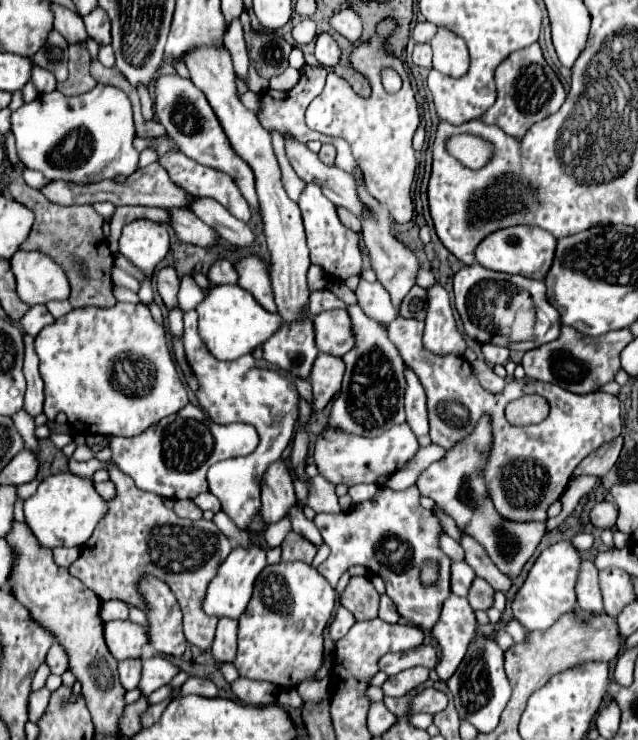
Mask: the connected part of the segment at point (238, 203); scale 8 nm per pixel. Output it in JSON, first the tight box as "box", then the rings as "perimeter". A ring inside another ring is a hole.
{"box":[159,148,251,220],"perimeter":[[[171,148],[167,154],[163,154],[163,156],[159,158],[159,164],[167,170],[167,174],[171,174],[171,180],[173,180],[177,186],[181,186],[183,190],[187,190],[189,194],[209,196],[209,198],[221,202],[221,204],[223,204],[233,216],[237,216],[239,220],[249,220],[249,216],[251,216],[249,204],[247,204],[247,200],[243,198],[243,194],[241,194],[241,190],[237,188],[237,184],[235,184],[227,174],[223,174],[223,172],[215,170],[215,168],[203,166],[203,164],[199,164],[199,162],[187,158],[187,156],[183,156],[177,148]]]}

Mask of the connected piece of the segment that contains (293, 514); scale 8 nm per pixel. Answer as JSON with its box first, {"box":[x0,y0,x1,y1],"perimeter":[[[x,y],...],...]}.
{"box":[289,508,323,548],"perimeter":[[[291,508],[289,518],[291,518],[291,522],[293,522],[293,530],[295,530],[299,536],[307,538],[307,540],[309,540],[311,544],[315,544],[317,548],[323,544],[323,538],[319,536],[319,528],[317,528],[311,520],[307,520],[299,508]]]}

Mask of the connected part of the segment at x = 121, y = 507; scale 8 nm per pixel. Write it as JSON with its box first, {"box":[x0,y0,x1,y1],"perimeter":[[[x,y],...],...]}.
{"box":[69,464,233,650],"perimeter":[[[105,464],[105,470],[109,472],[109,478],[117,486],[117,498],[109,502],[109,514],[99,522],[99,526],[95,528],[95,532],[91,534],[87,544],[81,546],[81,556],[69,566],[69,572],[75,578],[79,578],[87,588],[91,588],[97,596],[101,596],[103,600],[125,600],[125,602],[133,604],[133,598],[135,598],[137,600],[135,606],[139,606],[139,608],[143,608],[143,606],[139,604],[137,580],[143,574],[157,576],[159,580],[163,580],[173,590],[177,602],[181,604],[185,638],[193,646],[199,646],[201,650],[211,648],[211,642],[213,642],[213,636],[215,636],[217,618],[207,616],[203,612],[201,600],[205,596],[207,584],[217,574],[217,568],[221,566],[221,562],[233,550],[229,538],[209,520],[185,520],[185,518],[179,518],[173,510],[163,506],[163,500],[157,494],[139,490],[135,486],[135,482],[131,482],[131,478],[127,478],[127,474],[123,474],[119,470],[119,466],[107,466]]]}

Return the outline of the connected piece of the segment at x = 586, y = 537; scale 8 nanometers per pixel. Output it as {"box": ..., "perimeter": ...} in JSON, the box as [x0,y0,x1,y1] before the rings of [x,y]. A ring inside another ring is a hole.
{"box":[569,534,593,552],"perimeter":[[[577,534],[577,536],[573,536],[569,542],[571,542],[579,552],[583,552],[583,550],[589,550],[589,548],[593,546],[593,536],[591,536],[591,534]]]}

